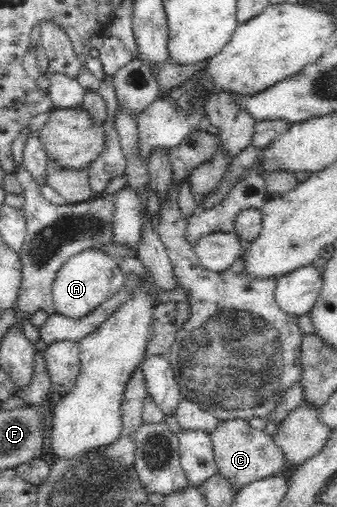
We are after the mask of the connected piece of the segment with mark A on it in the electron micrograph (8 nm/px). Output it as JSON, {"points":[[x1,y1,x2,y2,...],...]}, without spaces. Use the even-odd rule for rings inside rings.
{"points":[[90,248,62,262,52,284,56,311,67,314,70,318,80,318,116,294,124,286,125,274,115,259,116,256,107,248]]}

